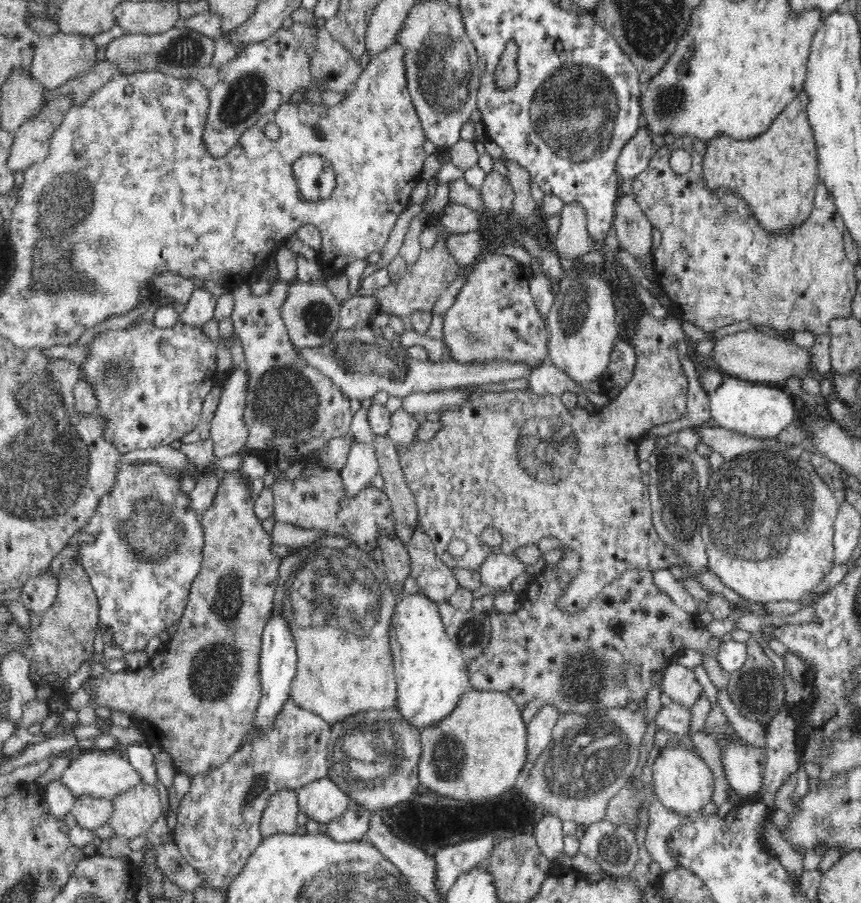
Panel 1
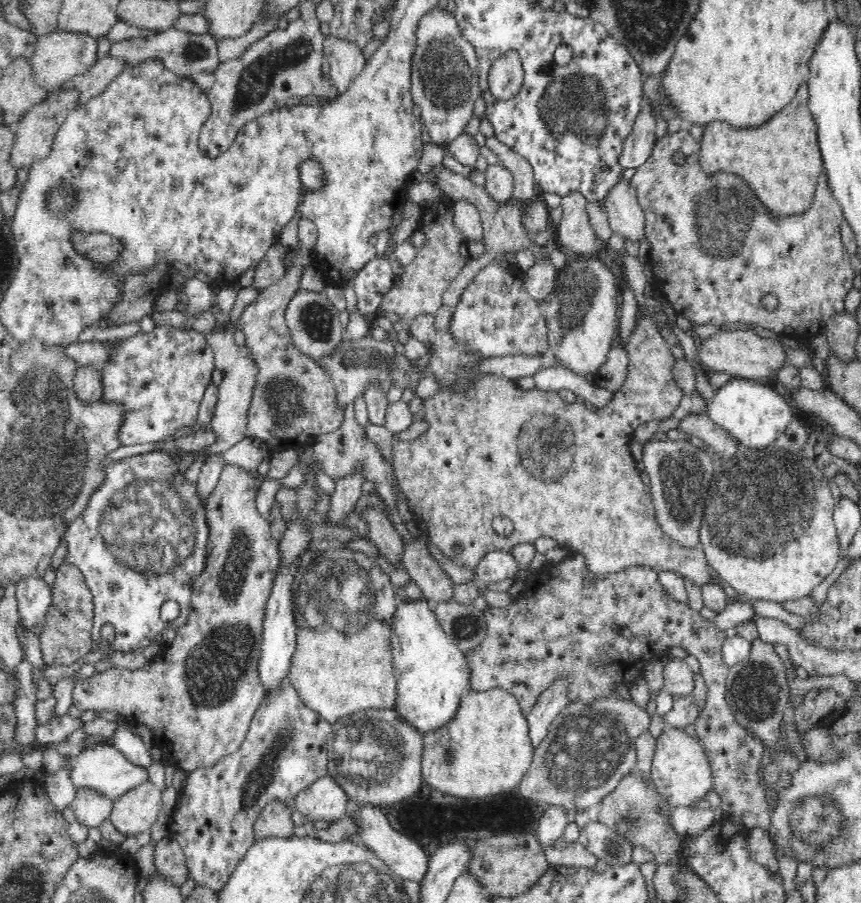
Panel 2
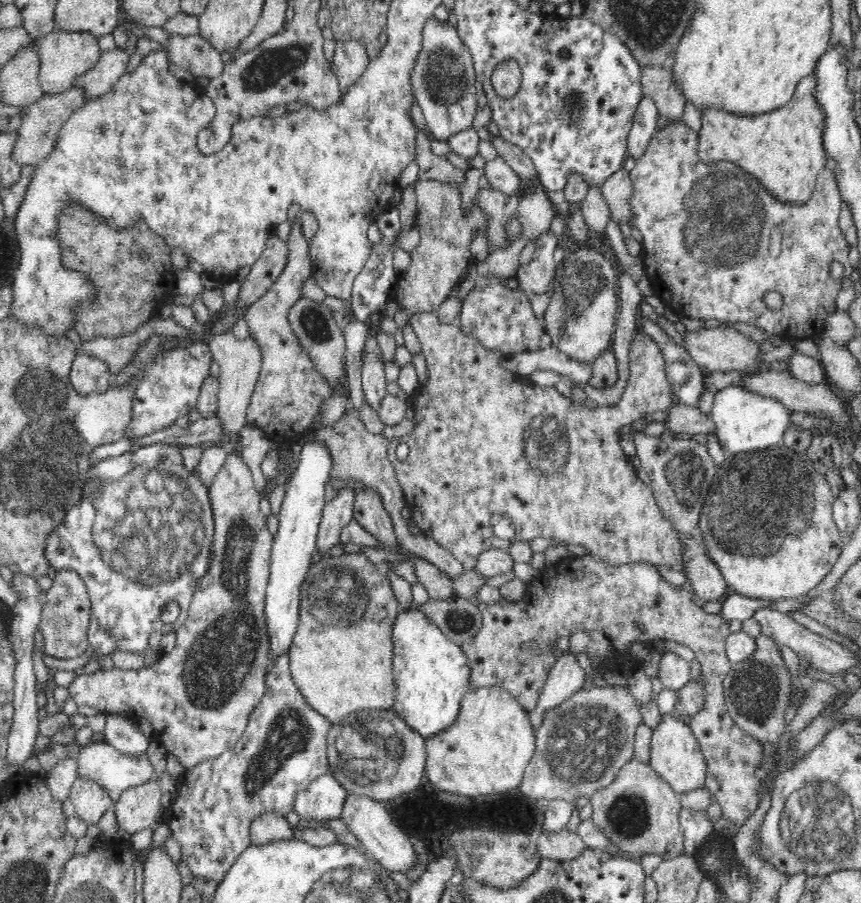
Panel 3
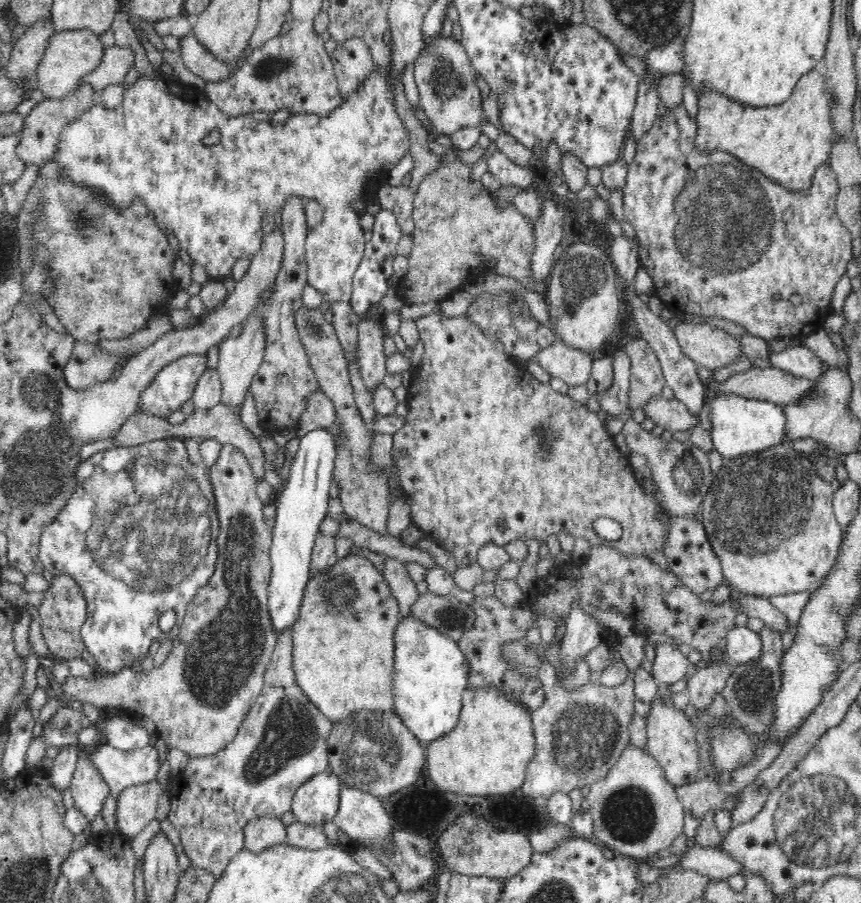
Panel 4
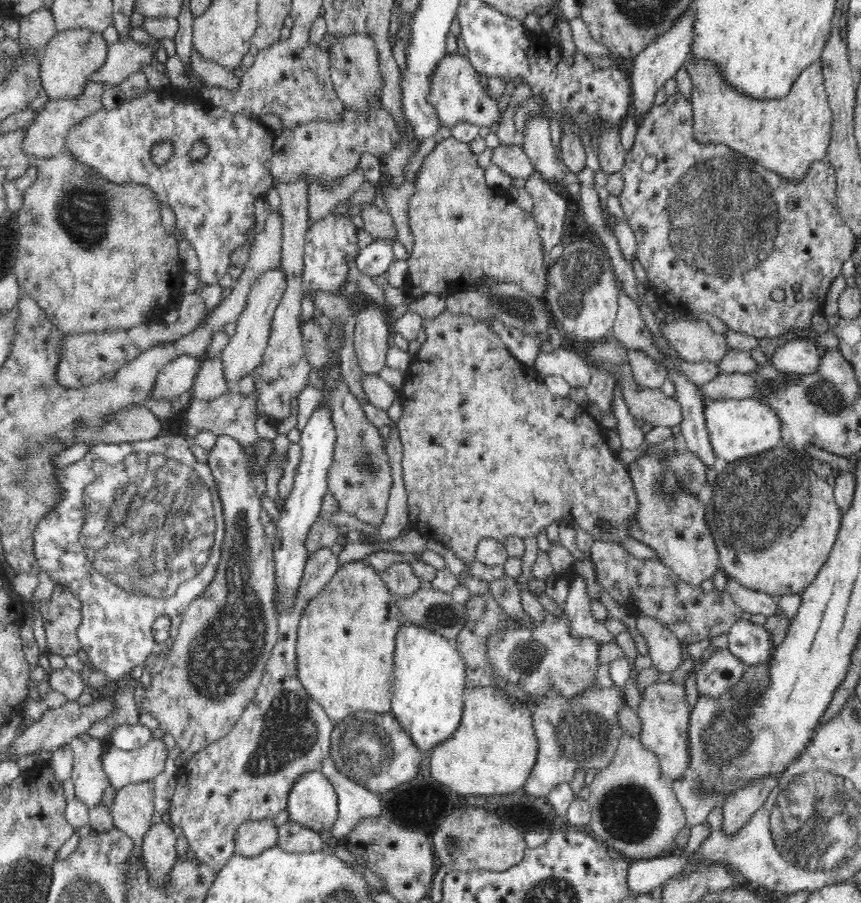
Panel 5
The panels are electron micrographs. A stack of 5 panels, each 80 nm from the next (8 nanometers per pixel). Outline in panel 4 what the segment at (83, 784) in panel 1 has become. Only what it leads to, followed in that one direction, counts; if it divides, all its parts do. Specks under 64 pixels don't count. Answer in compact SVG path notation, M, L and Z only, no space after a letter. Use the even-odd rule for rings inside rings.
M106 743L95 746L92 749L92 761L94 761L95 767L99 769L104 782L109 786L109 794L115 799L120 796L120 792L127 786L154 783L156 774L158 774L160 768L158 764L158 758L160 756L162 754L158 753L152 745L132 751L123 751Z

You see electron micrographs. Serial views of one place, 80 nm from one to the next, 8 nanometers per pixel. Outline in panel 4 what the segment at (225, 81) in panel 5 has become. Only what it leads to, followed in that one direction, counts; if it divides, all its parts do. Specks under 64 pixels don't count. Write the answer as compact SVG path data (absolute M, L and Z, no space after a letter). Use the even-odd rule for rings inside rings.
M193 33L179 39L177 51L184 66L204 79L206 83L219 83L220 80L226 80L230 76L230 65L209 54L208 50L205 50L204 46L200 46L196 38L193 38Z

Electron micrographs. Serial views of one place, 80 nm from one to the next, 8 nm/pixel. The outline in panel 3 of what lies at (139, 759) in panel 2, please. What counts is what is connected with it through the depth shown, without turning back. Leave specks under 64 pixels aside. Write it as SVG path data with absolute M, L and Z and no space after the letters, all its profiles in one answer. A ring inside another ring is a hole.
M119 713L107 714L106 720L101 738L110 746L131 756L139 756L148 750L149 739L127 717Z

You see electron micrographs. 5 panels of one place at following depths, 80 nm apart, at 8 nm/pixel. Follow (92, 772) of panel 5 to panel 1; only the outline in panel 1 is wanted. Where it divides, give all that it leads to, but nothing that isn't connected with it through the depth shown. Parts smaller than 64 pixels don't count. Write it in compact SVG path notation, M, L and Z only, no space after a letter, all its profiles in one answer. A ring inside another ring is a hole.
M84 794L77 797L71 813L78 825L94 832L100 826L108 824L112 811L113 801Z

